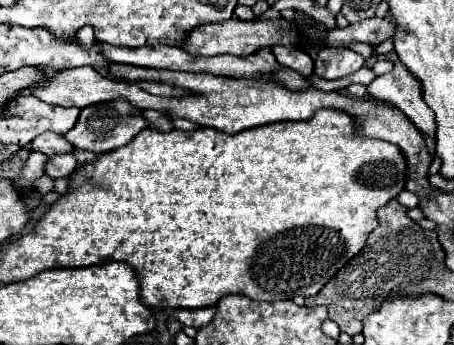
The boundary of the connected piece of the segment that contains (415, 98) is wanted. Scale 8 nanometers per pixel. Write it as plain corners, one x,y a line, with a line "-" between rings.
395,51
387,55
390,61
394,62
394,69
386,75
376,77
368,85
368,93
376,99
394,103
400,111
406,113
406,117
414,123
414,127
420,133
434,139
434,133
436,133
434,113
422,99
418,79
410,71
406,71
406,67
402,65

